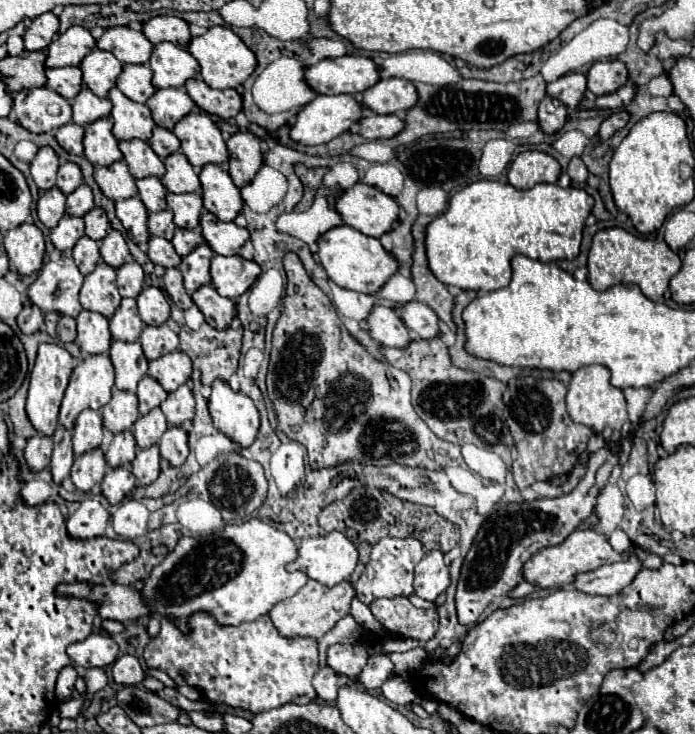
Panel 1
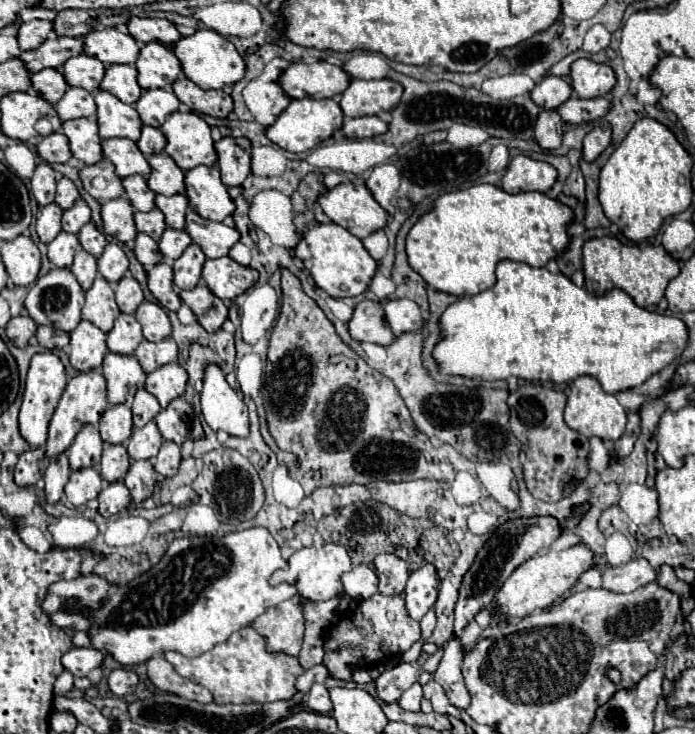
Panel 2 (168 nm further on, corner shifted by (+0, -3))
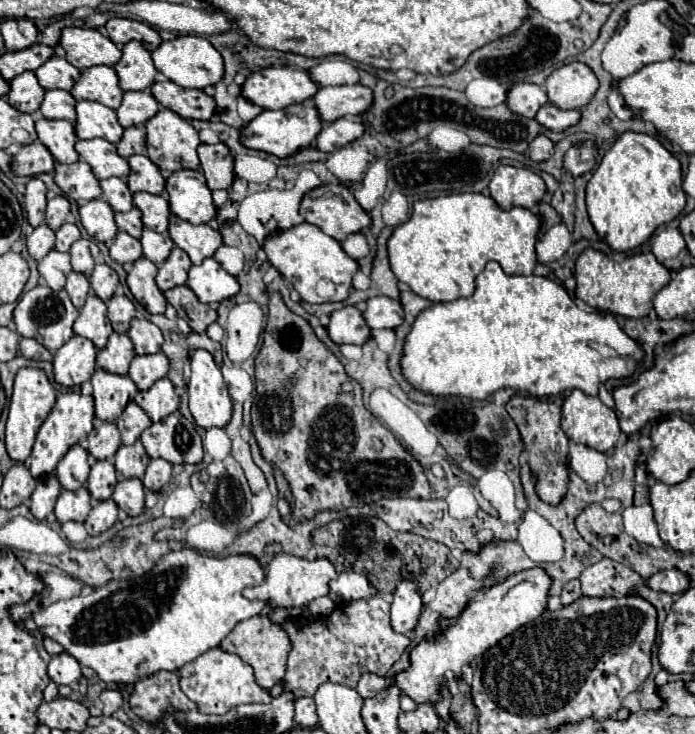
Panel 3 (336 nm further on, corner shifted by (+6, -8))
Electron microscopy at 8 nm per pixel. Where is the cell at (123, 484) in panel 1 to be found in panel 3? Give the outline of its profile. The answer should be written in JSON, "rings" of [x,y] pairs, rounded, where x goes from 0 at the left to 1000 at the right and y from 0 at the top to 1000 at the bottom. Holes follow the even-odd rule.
{"rings":[[[155,678],[155,681],[144,681],[132,689],[121,717],[124,717],[127,728],[138,730],[138,728],[155,722],[167,711],[167,706],[170,706],[170,687],[161,678]]]}

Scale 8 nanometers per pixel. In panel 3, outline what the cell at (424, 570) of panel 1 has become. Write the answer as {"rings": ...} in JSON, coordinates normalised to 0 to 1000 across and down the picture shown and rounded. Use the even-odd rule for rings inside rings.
{"rings":[[[578,790],[564,812],[567,812],[564,815],[564,856],[576,864],[587,864],[599,853],[599,845],[604,842],[604,834],[610,828],[607,809],[601,807],[601,793]]]}

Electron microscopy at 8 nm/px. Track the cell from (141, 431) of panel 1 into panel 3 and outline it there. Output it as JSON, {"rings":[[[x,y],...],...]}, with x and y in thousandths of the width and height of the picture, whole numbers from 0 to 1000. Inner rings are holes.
{"rings":[[[196,599],[193,605],[187,608],[173,608],[170,616],[167,616],[167,640],[178,649],[178,651],[204,651],[207,643],[210,643],[210,635],[213,635],[216,624],[204,608],[201,599]]]}

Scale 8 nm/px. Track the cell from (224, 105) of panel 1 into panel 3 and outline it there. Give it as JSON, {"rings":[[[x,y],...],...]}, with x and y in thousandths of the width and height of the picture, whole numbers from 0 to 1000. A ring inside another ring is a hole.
{"rings":[[[239,109],[216,120],[230,144],[253,153],[268,163],[302,163],[311,155],[311,139],[294,123],[271,123]]]}

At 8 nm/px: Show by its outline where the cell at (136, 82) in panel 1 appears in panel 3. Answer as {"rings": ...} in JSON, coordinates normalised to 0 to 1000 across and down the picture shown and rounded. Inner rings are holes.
{"rings":[[[132,90],[118,98],[118,106],[106,114],[101,128],[109,136],[138,136],[155,147],[170,147],[176,142],[176,120],[170,117],[170,104],[161,90]]]}

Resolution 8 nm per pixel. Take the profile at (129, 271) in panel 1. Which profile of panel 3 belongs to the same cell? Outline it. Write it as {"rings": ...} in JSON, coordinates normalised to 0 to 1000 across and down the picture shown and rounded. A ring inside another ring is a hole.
{"rings":[[[164,401],[155,411],[155,433],[161,439],[161,447],[167,452],[184,452],[187,436],[193,433],[193,414],[184,403],[178,401]]]}

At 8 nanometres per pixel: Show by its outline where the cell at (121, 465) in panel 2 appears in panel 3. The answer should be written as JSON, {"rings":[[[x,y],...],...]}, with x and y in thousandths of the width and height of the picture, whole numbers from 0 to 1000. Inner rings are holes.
{"rings":[[[138,627],[127,649],[127,668],[138,681],[153,681],[161,676],[170,657],[170,643],[161,627]]]}

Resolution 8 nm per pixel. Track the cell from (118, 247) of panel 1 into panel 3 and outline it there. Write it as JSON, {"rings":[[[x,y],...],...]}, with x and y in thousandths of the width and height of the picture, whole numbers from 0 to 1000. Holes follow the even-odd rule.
{"rings":[[[138,360],[135,371],[129,373],[129,390],[141,406],[155,409],[170,390],[170,373],[155,360]]]}

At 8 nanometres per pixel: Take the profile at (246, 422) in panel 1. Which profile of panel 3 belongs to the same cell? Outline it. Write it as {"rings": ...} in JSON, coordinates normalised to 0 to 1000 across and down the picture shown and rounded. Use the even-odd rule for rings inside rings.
{"rings":[[[282,477],[273,485],[273,523],[271,523],[271,550],[273,550],[273,561],[282,572],[285,580],[291,580],[294,586],[299,583],[322,583],[331,572],[334,572],[334,545],[328,537],[328,529],[319,518],[319,507],[311,499],[308,488],[296,480],[296,477]]]}

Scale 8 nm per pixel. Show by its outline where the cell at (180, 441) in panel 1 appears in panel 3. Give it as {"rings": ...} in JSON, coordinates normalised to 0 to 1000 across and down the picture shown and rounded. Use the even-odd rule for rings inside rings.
{"rings":[[[224,624],[224,627],[216,627],[204,657],[207,657],[210,665],[227,670],[230,665],[236,665],[245,657],[245,651],[247,651],[245,646],[247,646],[247,632],[242,627]]]}

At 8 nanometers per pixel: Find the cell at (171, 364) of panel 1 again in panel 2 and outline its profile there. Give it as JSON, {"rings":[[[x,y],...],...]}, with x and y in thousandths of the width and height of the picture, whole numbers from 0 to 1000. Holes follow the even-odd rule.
{"rings":[[[242,495],[213,511],[207,530],[227,544],[233,557],[239,557],[247,544],[265,538],[268,519],[271,519],[268,505],[256,495]]]}

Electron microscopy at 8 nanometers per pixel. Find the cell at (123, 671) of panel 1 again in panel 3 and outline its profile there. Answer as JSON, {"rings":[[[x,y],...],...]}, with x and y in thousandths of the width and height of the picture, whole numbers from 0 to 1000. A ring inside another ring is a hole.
{"rings":[[[147,940],[144,954],[150,959],[150,973],[158,975],[164,967],[170,967],[176,962],[176,946],[170,940]]]}

